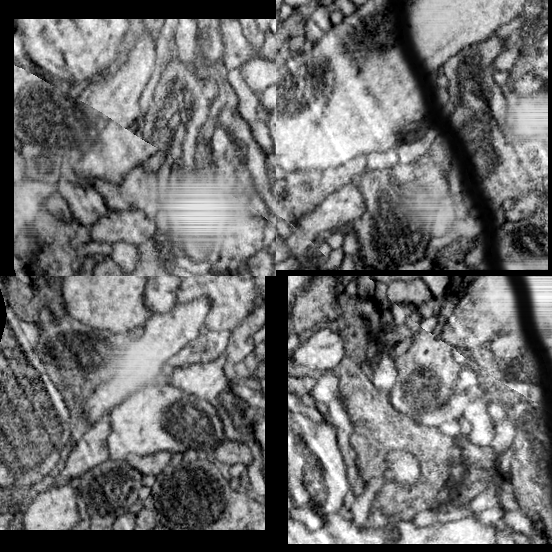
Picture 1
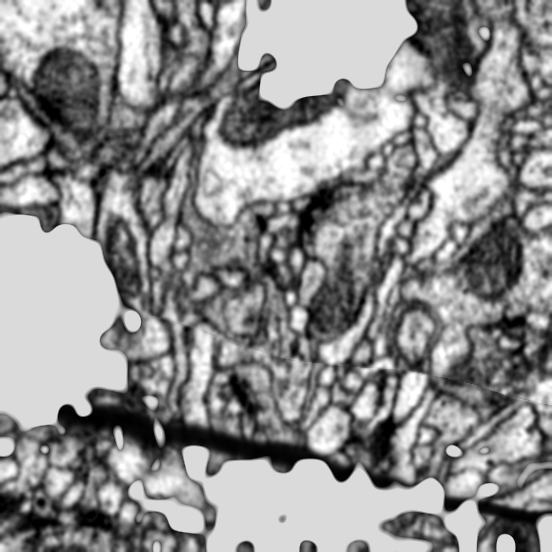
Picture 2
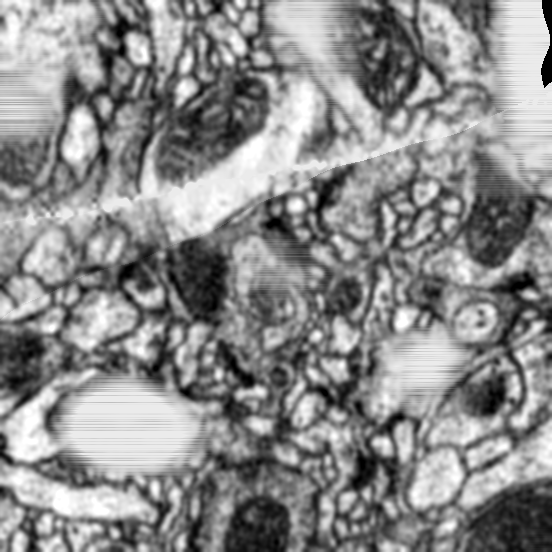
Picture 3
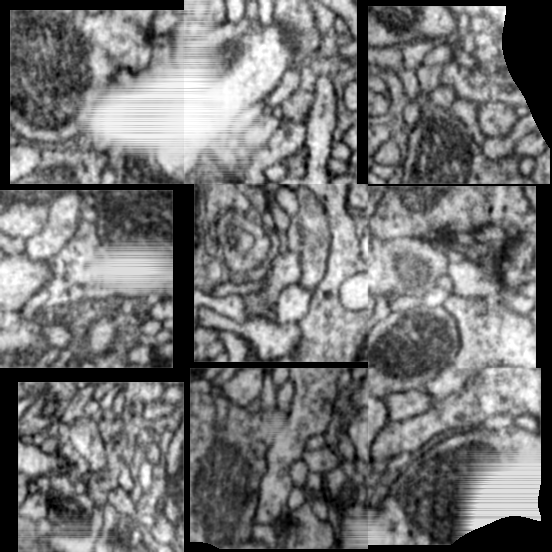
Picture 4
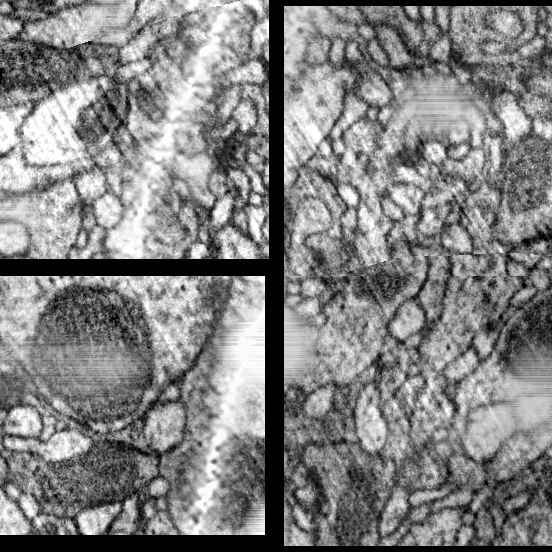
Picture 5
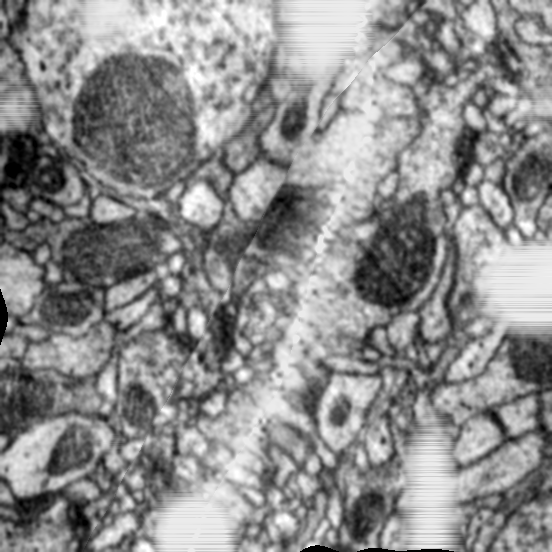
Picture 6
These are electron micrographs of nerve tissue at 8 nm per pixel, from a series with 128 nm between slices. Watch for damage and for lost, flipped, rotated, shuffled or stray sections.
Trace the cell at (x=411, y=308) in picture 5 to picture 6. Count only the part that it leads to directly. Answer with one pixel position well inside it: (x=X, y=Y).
(x=400, y=332)

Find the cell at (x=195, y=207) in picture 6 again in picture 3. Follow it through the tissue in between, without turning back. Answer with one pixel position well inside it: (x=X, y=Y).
(x=81, y=145)

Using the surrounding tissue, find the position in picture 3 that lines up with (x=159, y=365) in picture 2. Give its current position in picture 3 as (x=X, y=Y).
(x=143, y=341)

